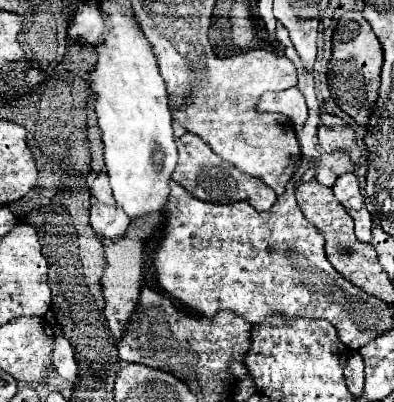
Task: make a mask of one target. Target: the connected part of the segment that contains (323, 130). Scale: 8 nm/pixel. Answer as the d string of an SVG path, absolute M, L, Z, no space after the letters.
M321 113L319 145L321 145L327 153L333 153L333 151L337 151L337 149L345 151L355 165L363 159L361 149L359 149L359 145L357 145L357 135L355 135L353 127L347 125L343 119L335 117L335 115Z

